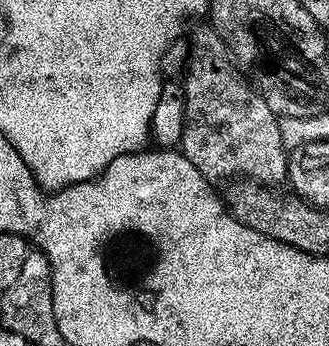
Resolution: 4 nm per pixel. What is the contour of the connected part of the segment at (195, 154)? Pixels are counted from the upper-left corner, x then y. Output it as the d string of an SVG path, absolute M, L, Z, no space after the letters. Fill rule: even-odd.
M205 27L190 37L190 56L186 69L194 69L194 77L187 72L183 74L182 84L186 95L186 123L182 131L179 148L202 171L209 181L219 182L219 177L232 177L241 173L244 177L253 177L256 181L265 181L268 185L283 182L288 175L289 150L284 148L280 134L280 118L262 99L250 84L249 78L238 68L232 52L217 35L215 29Z

